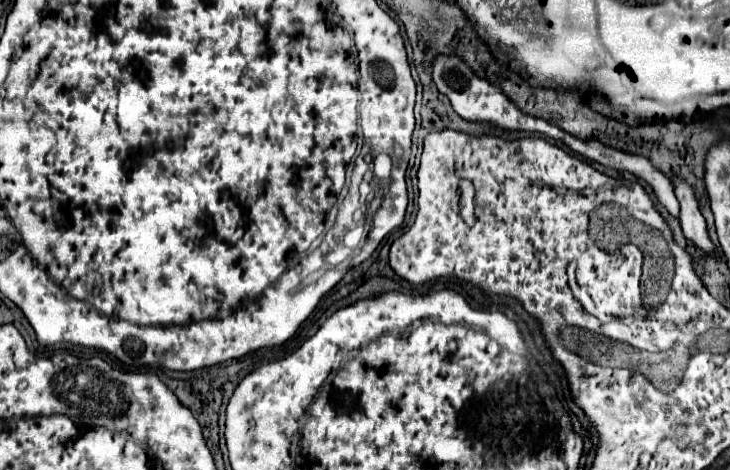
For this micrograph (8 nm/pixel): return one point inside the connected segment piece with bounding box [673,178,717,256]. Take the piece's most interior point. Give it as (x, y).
(693, 224)

